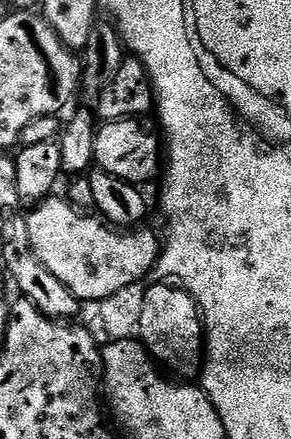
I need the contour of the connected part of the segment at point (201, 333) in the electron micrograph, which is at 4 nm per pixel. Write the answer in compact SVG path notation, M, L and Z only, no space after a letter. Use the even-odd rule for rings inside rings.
M164 281L146 289L137 334L148 354L159 364L172 368L177 376L190 379L204 361L205 326L198 305L181 286Z

